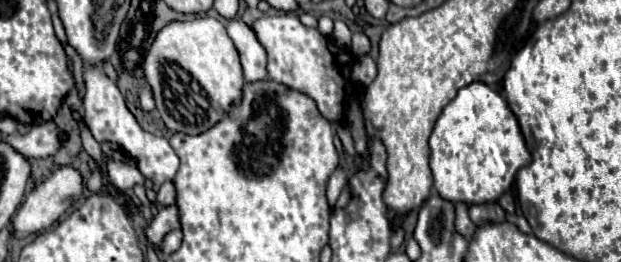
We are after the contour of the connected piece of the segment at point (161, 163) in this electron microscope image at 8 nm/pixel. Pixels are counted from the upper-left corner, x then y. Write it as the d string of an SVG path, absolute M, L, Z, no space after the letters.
M84 67L84 81L86 81L86 97L84 97L84 121L88 129L92 131L94 139L98 143L116 143L140 169L140 173L150 179L156 187L160 187L164 181L172 181L178 171L178 155L170 147L168 139L156 137L148 131L144 131L136 117L128 111L122 93L118 91L116 83L110 81L102 69L98 67Z

